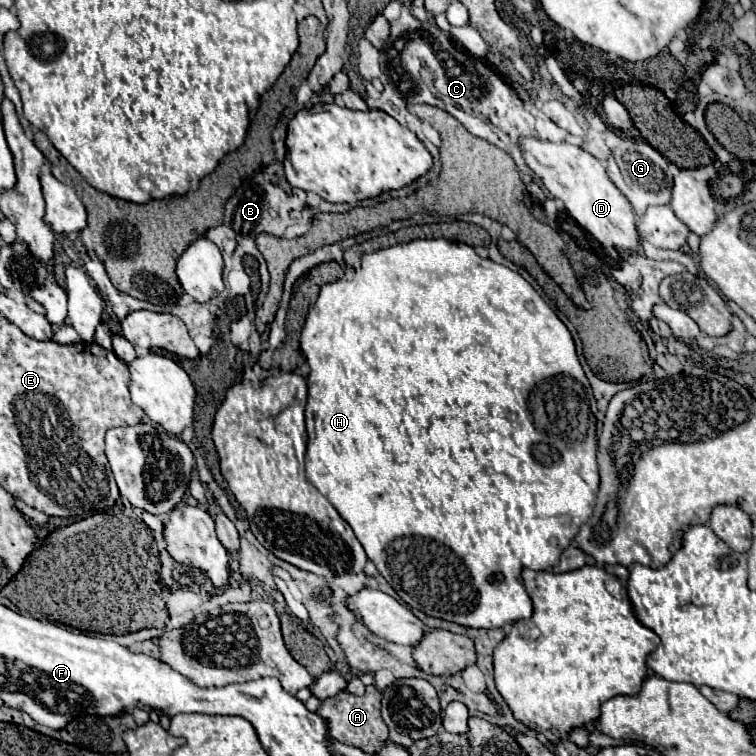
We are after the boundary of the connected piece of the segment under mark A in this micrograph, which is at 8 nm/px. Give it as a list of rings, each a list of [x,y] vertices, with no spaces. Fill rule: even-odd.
[[[366,686],[366,692],[362,696],[354,696],[348,690],[342,690],[336,696],[324,700],[318,708],[318,714],[326,720],[326,728],[332,738],[336,738],[338,742],[362,748],[368,754],[374,754],[388,738],[388,728],[380,714],[380,700],[382,700],[382,694],[378,692],[376,686]]]

